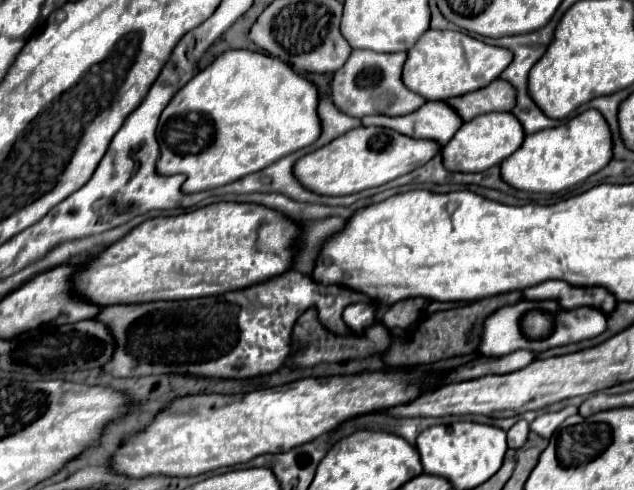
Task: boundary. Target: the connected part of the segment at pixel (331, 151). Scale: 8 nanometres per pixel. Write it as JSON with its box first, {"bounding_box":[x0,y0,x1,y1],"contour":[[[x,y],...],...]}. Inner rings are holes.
{"bounding_box":[293,126,439,196],"contour":[[[359,126],[347,134],[335,138],[327,146],[305,154],[293,166],[293,174],[301,186],[321,196],[347,196],[367,188],[391,182],[425,162],[439,152],[439,146],[431,140],[413,140],[399,132],[379,126]]]}

